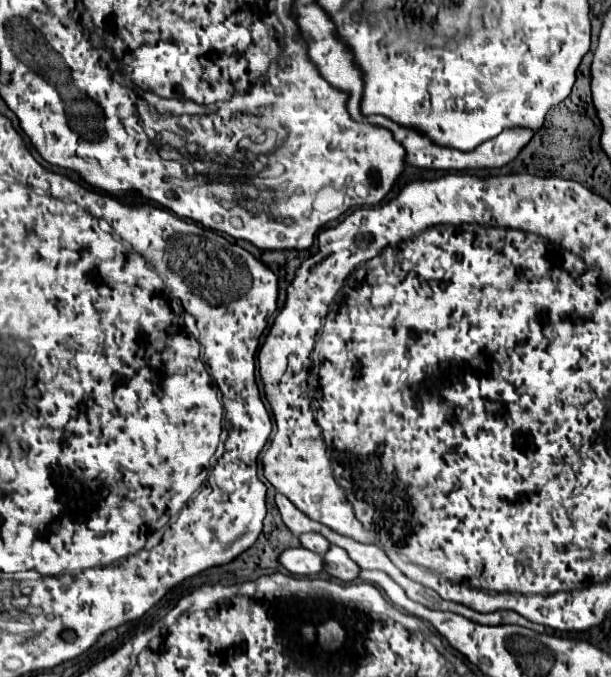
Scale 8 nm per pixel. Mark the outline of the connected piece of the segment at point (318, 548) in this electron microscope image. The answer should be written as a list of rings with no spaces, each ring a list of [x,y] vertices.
[[[302,534],[300,542],[302,542],[304,548],[308,548],[308,550],[320,554],[320,556],[324,556],[328,552],[328,548],[330,548],[330,542],[320,534]]]

